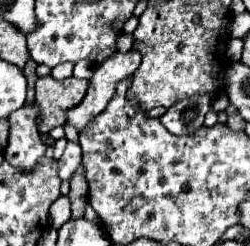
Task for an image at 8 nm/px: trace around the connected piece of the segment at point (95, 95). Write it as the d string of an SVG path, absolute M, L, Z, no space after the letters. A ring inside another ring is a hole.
M129 50L127 54L117 52L115 56L109 56L105 62L101 62L93 78L89 80L89 88L81 104L69 108L65 124L77 128L77 132L89 126L107 108L109 100L115 94L117 82L133 76L139 64L141 64L141 54L135 50Z

